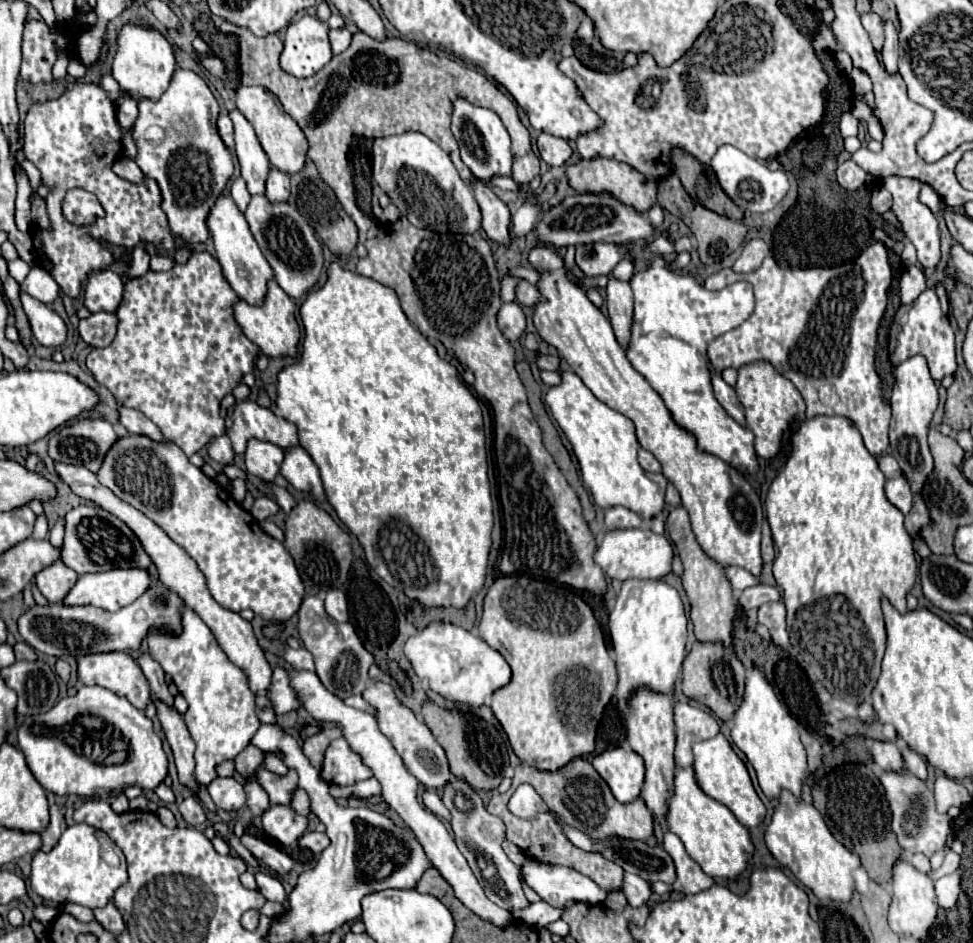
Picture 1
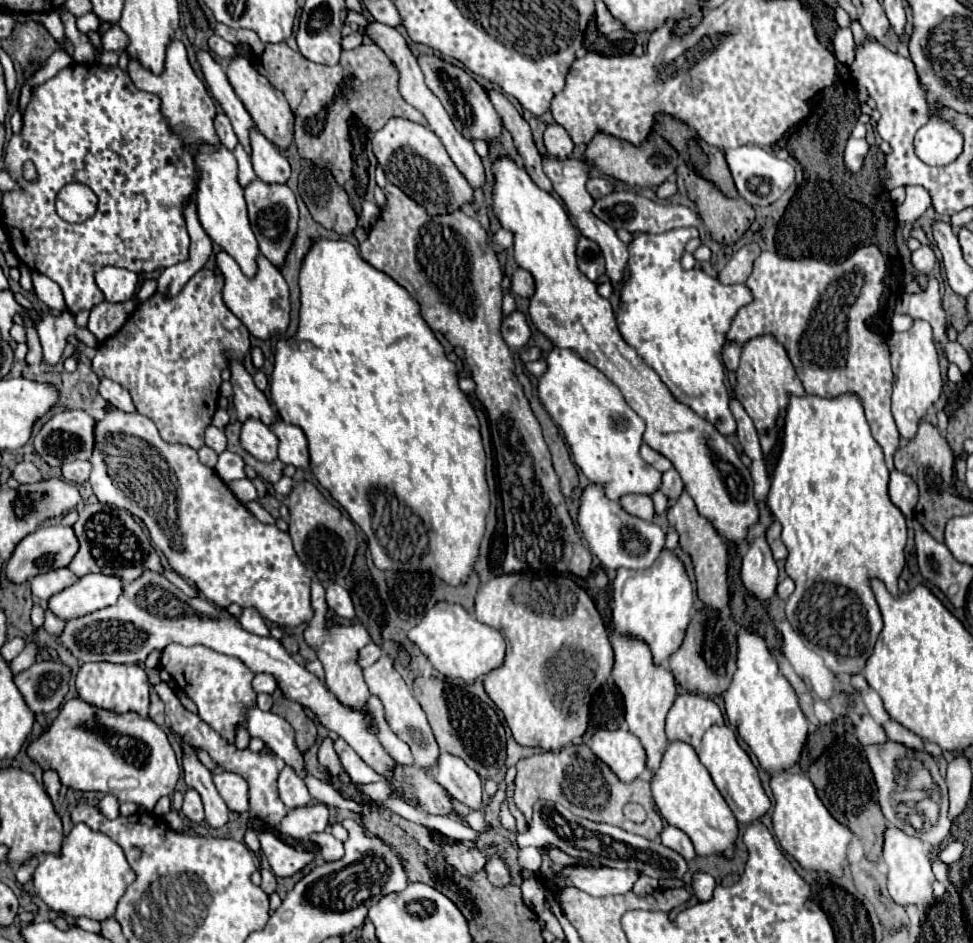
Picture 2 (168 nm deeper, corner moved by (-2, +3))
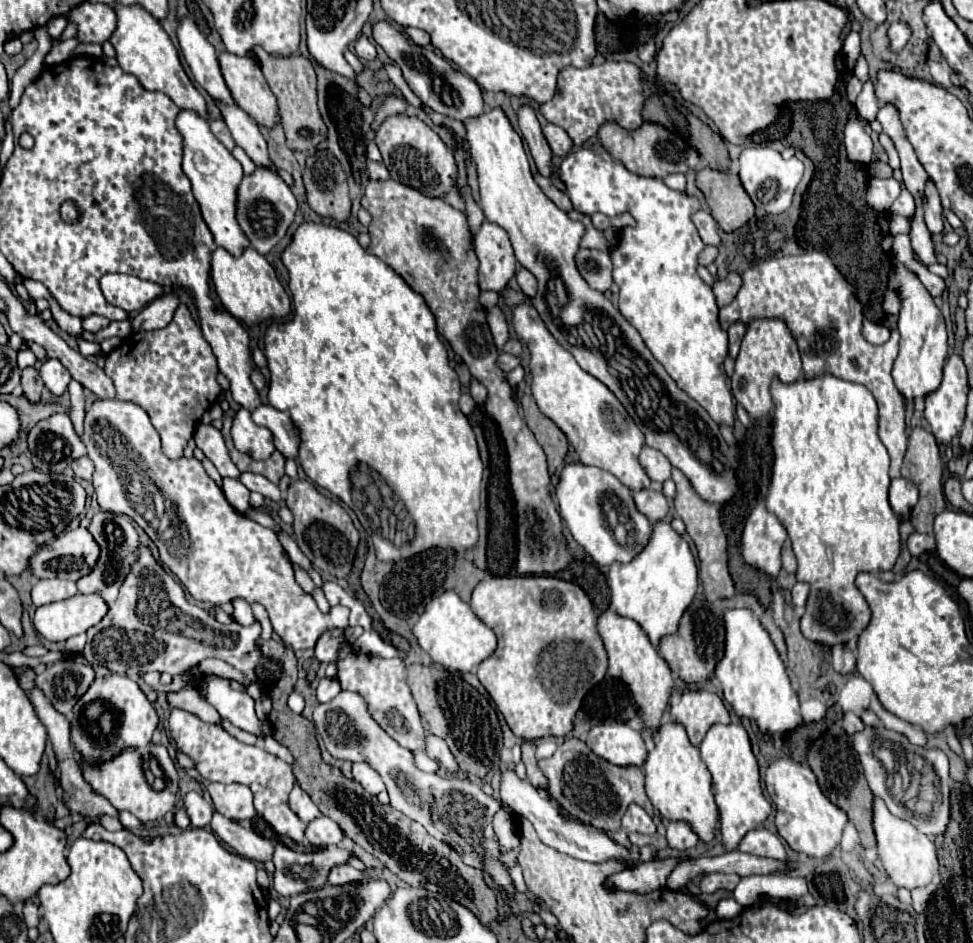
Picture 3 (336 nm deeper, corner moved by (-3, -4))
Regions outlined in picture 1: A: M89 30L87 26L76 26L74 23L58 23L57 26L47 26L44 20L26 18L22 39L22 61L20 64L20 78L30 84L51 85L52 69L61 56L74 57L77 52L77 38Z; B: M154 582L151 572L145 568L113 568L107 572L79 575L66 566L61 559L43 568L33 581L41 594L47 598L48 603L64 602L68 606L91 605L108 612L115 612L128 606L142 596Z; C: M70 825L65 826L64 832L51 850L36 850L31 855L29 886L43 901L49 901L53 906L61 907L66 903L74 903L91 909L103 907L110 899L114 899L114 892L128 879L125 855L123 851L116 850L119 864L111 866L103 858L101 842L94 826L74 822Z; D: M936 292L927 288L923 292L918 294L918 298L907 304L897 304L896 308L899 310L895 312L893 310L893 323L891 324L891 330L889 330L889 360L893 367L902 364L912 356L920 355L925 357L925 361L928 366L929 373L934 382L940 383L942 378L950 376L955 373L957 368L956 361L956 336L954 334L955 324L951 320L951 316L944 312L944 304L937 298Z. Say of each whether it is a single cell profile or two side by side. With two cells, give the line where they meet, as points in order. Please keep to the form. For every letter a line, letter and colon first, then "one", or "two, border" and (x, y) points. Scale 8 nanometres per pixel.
A: one
B: two, border (80, 575), (70, 588), (62, 601)
C: one
D: one

